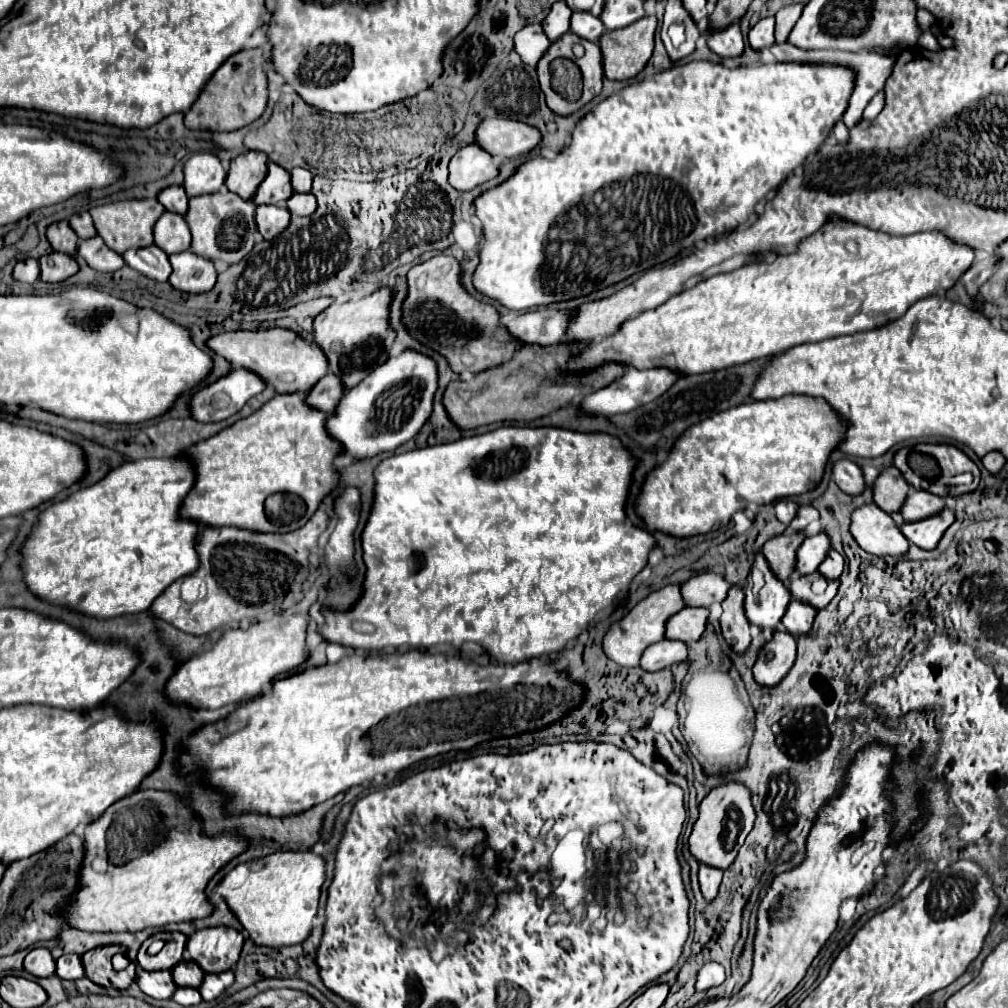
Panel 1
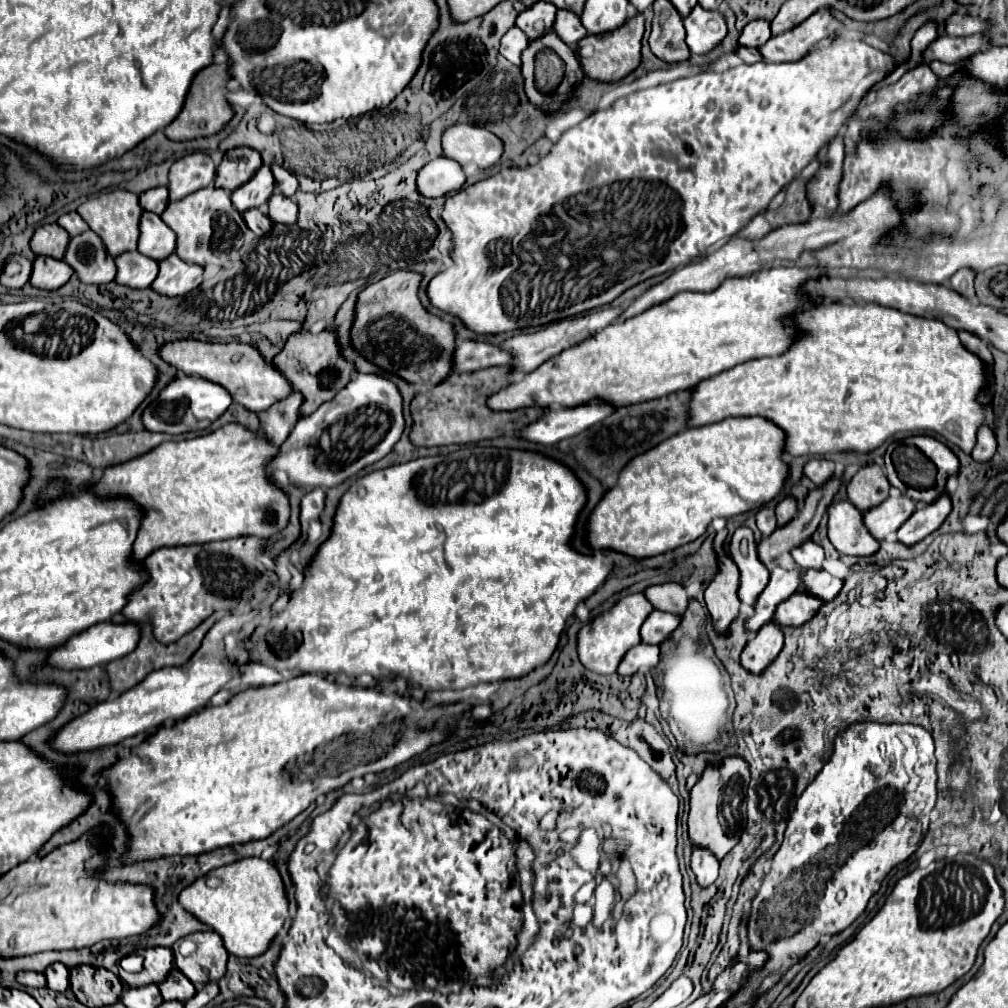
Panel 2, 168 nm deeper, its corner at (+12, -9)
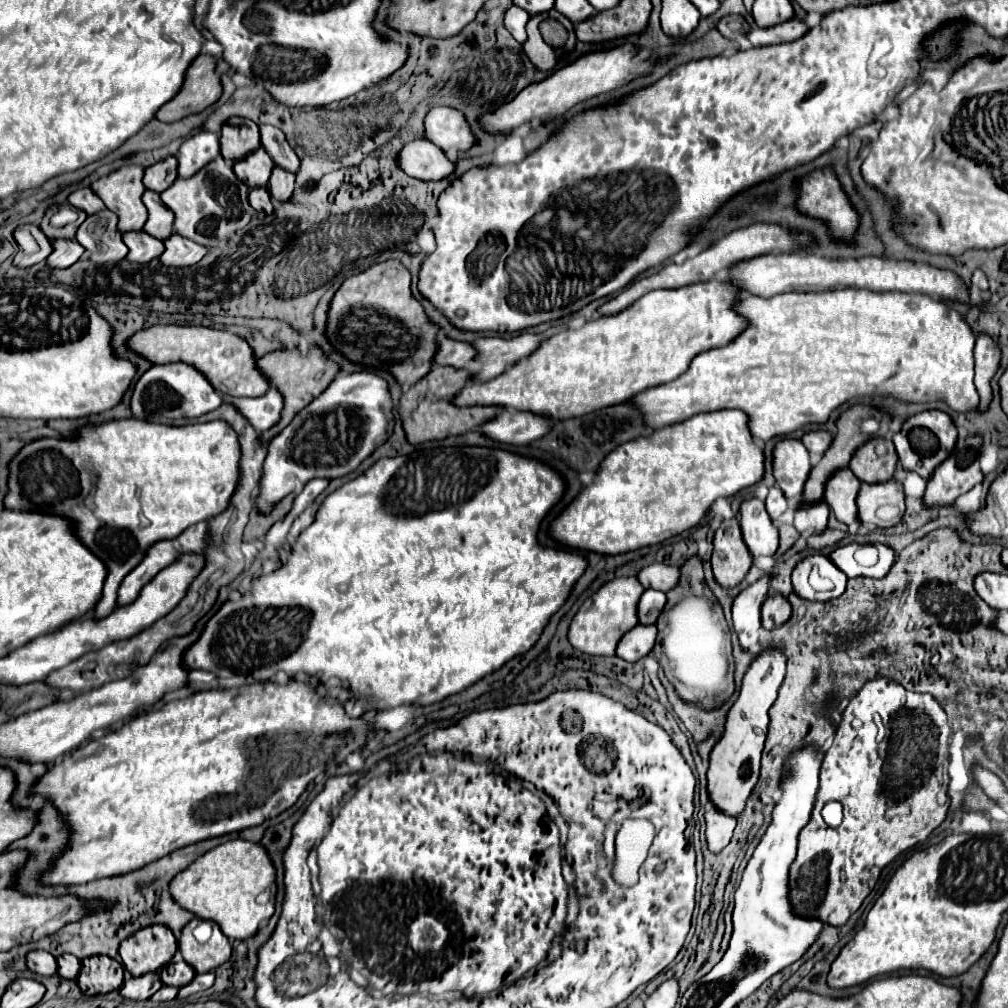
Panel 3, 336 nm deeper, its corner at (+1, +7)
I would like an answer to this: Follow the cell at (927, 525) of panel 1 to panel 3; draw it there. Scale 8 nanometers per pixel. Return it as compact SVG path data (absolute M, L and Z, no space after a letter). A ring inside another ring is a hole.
M981 434L959 436L953 452L947 460L937 466L937 472L929 478L923 502L933 504L953 504L961 494L969 492L975 484L983 482L983 472L979 468L979 454L983 446Z

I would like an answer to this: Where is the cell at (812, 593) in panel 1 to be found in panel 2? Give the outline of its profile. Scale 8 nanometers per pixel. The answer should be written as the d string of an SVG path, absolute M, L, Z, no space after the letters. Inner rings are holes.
M808 570L800 588L812 592L812 596L818 596L820 600L834 600L842 588L842 580L824 570Z

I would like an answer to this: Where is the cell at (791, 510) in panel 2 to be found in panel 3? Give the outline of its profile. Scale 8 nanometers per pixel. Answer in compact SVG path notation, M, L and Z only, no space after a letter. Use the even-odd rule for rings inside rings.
M785 438L773 448L773 476L789 502L795 502L807 482L811 464L809 452L801 440Z

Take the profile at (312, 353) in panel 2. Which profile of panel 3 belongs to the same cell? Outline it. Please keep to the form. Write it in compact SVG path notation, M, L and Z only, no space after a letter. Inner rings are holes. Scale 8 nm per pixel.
M313 346L309 356L305 356L305 358L299 354L299 350L271 352L257 360L257 368L261 368L261 374L269 380L269 384L275 386L281 392L281 396L285 396L285 408L281 410L281 420L273 428L269 428L269 432L261 432L261 440L265 440L265 444L269 444L273 440L273 436L277 436L277 432L281 432L281 428L285 428L285 424L289 424L293 420L293 416L301 408L305 408L305 404L309 404L309 400L317 398L331 384L331 380L339 374L337 364L323 358L323 354L317 346Z

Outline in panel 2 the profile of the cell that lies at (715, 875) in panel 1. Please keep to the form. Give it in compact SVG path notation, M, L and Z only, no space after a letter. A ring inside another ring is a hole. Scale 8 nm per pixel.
M694 848L690 868L696 874L698 886L702 888L714 884L714 880L718 878L718 860L704 848Z

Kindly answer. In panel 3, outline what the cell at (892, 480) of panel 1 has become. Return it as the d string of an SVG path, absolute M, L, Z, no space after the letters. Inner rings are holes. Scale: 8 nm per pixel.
M873 438L857 448L849 468L861 482L887 482L893 478L897 466L897 452L891 440ZM879 446L883 446L879 450ZM881 452L881 454L879 454Z

